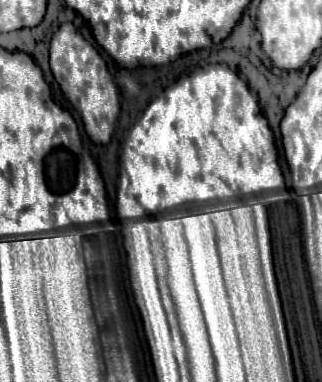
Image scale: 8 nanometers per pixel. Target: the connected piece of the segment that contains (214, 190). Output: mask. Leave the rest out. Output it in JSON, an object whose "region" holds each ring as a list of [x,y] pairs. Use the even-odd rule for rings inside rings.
{"region":[[[218,63],[196,68],[162,89],[140,121],[128,131],[122,147],[116,209],[120,219],[140,219],[182,203],[236,199],[276,189],[284,189],[284,177],[268,119],[262,115],[248,83],[228,65]]]}

